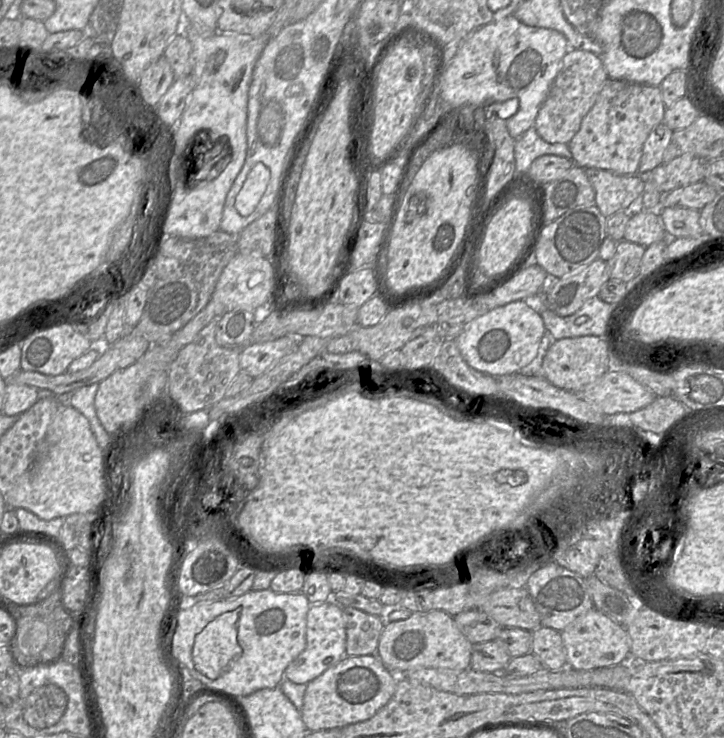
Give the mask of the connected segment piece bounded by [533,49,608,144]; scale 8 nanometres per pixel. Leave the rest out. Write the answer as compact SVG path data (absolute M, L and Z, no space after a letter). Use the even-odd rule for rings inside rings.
M570 49L564 56L549 93L538 111L533 127L550 144L568 144L578 132L582 119L595 104L608 75L599 55Z

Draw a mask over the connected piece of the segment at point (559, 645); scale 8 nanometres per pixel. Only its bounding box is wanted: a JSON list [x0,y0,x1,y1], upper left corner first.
[532,627,567,670]

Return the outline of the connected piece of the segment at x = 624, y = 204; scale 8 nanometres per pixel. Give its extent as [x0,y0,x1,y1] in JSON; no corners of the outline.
[585,168,644,218]

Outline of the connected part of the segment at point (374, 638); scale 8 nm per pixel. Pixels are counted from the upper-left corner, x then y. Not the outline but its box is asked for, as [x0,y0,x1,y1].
[341,607,383,655]

